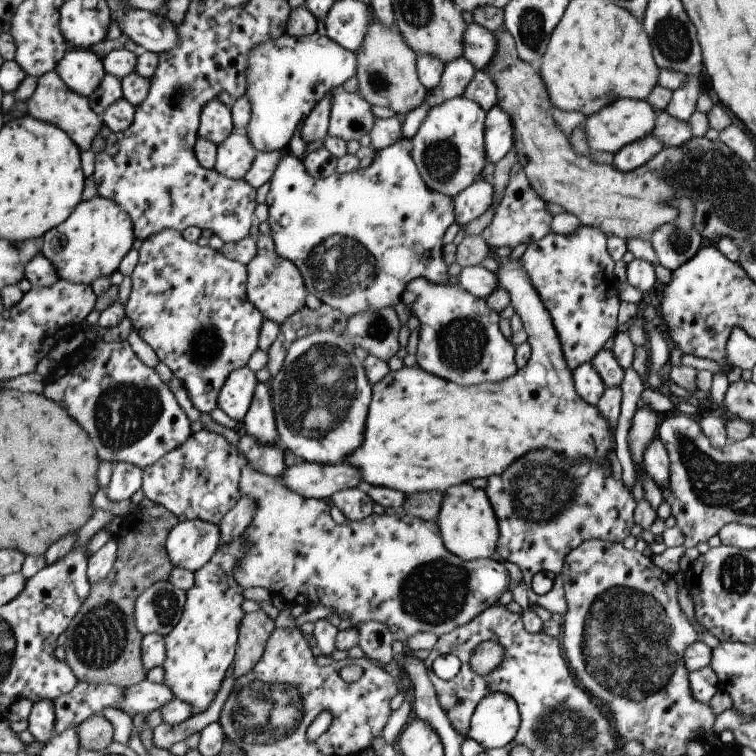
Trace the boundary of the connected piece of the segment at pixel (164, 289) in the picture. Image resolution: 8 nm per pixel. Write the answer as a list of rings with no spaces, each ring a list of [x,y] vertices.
[[[165,229],[142,240],[141,247],[138,249],[138,261],[133,272],[130,274],[130,279],[131,290],[124,304],[124,320],[127,322],[128,328],[135,331],[139,335],[139,338],[153,349],[158,360],[166,364],[169,370],[179,378],[181,384],[185,387],[193,408],[196,408],[200,413],[210,413],[217,406],[218,392],[223,386],[227,375],[235,369],[245,367],[249,356],[258,348],[258,334],[264,318],[247,300],[246,266],[243,266],[240,262],[225,258],[219,250],[211,249],[207,245],[200,247],[196,243],[187,242],[179,231]]]

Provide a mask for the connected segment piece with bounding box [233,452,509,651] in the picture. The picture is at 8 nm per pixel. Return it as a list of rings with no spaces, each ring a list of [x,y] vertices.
[[[238,452],[238,456],[241,458],[240,477],[238,480],[240,496],[251,497],[255,500],[256,509],[254,510],[251,522],[247,525],[243,534],[241,534],[244,536],[246,544],[244,545],[242,558],[234,566],[233,578],[242,589],[251,588],[252,586],[266,588],[272,596],[281,596],[287,604],[299,604],[305,607],[305,610],[313,608],[319,604],[321,604],[321,606],[329,606],[329,608],[332,607],[334,613],[337,614],[340,619],[349,619],[352,622],[352,626],[348,629],[340,627],[340,629],[336,632],[334,648],[337,650],[347,651],[352,646],[358,644],[357,629],[354,626],[358,622],[366,620],[382,622],[391,631],[393,640],[399,640],[402,644],[406,642],[405,638],[407,638],[407,636],[417,634],[417,632],[431,632],[431,634],[435,634],[435,636],[440,637],[441,635],[451,632],[451,630],[458,626],[467,624],[480,612],[483,612],[483,610],[489,608],[491,605],[497,605],[499,596],[501,596],[505,590],[508,590],[508,572],[505,568],[503,568],[501,562],[494,561],[487,557],[484,559],[475,559],[470,561],[465,561],[456,557],[452,552],[449,552],[444,547],[437,525],[434,522],[407,516],[401,509],[397,509],[394,514],[383,513],[382,515],[376,515],[372,512],[369,516],[358,521],[345,520],[340,525],[335,524],[329,514],[330,504],[328,501],[299,496],[299,494],[289,490],[282,483],[282,476],[270,477],[269,475],[263,474],[257,469],[254,469],[249,463],[245,462],[241,453]]]

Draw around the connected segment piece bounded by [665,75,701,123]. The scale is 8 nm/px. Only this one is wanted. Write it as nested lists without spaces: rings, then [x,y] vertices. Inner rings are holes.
[[[685,75],[688,79],[683,86],[672,91],[669,102],[665,107],[675,120],[682,123],[687,123],[690,114],[696,110],[696,98],[701,90],[699,88],[699,80],[697,77]]]

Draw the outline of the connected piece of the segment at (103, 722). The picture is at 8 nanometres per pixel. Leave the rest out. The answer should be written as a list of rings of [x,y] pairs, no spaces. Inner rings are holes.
[[[93,715],[76,726],[76,735],[80,749],[100,751],[112,741],[112,726],[103,715]]]

